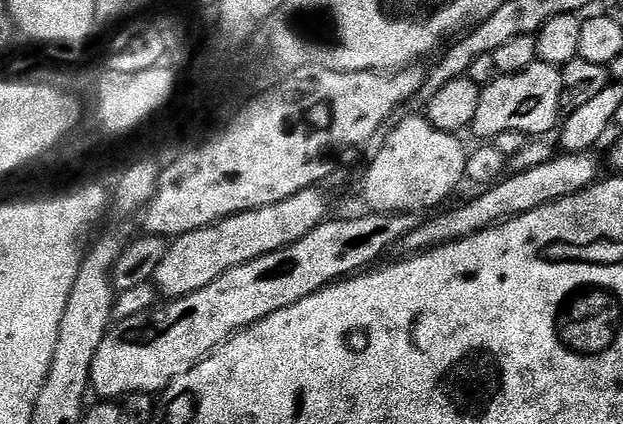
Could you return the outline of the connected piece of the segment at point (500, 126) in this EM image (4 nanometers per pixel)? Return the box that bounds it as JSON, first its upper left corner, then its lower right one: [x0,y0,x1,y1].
[472,62,562,138]

